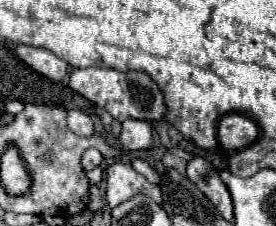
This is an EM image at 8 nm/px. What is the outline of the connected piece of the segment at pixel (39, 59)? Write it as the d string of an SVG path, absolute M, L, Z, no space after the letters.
M20 45L20 47L16 47L16 55L24 63L28 63L34 71L38 71L40 75L44 75L52 81L62 81L68 75L68 63L48 49Z

